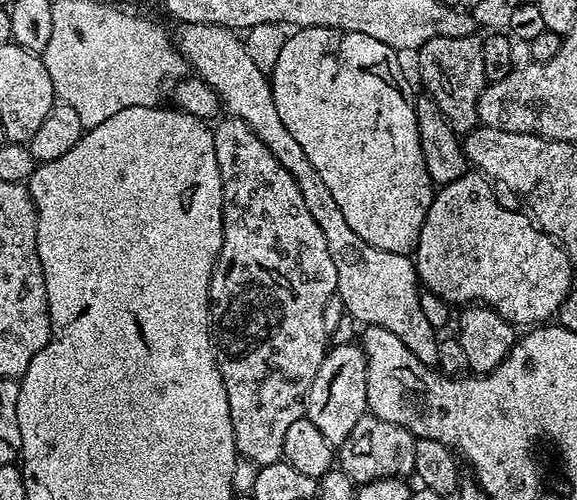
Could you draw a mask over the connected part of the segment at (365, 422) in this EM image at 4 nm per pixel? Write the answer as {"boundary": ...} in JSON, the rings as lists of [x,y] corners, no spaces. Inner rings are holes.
{"boundary":[[[366,412],[339,447],[339,466],[357,484],[374,482],[380,478],[404,479],[413,474],[416,443],[417,439],[411,432],[407,432],[407,428],[379,420]]]}

